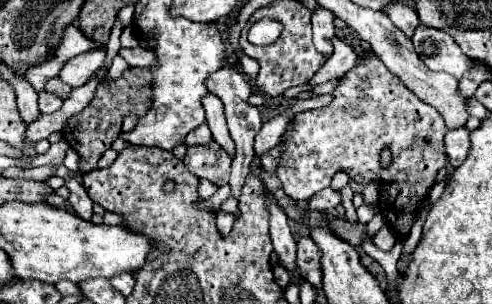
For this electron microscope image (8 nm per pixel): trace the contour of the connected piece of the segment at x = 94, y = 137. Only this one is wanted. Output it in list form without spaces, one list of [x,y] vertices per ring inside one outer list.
[[[129,67],[127,71],[123,71],[123,75],[119,79],[103,79],[97,85],[95,97],[89,101],[89,105],[65,123],[61,135],[79,153],[79,157],[81,157],[79,171],[81,173],[97,169],[101,155],[121,135],[121,121],[125,115],[141,117],[149,109],[149,105],[151,105],[149,83],[151,83],[151,73],[147,67],[135,67],[135,69]]]

